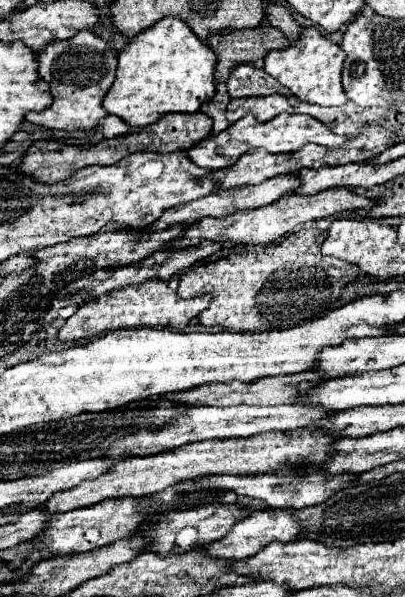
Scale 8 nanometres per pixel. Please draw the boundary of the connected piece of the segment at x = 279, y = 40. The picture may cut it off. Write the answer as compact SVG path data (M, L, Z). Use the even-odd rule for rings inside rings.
M261 24L257 28L251 30L227 30L227 32L215 32L211 34L205 44L211 46L211 50L217 54L217 72L215 72L215 80L217 82L227 82L229 76L233 74L233 70L241 64L249 64L249 66L263 66L263 58L267 52L271 50L285 50L291 46L291 42L285 38L285 34L269 24Z

